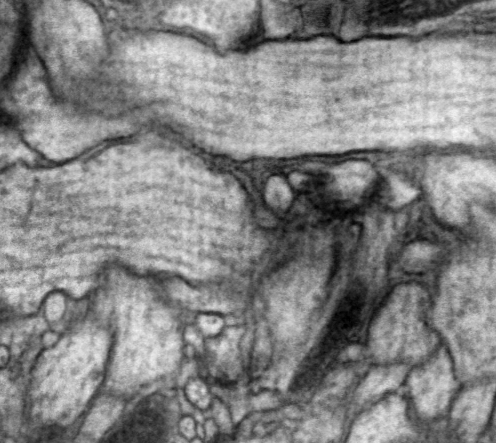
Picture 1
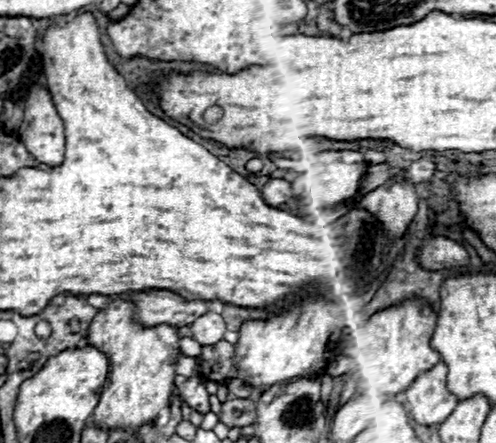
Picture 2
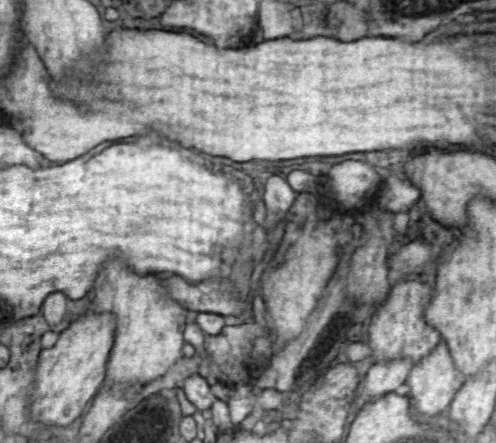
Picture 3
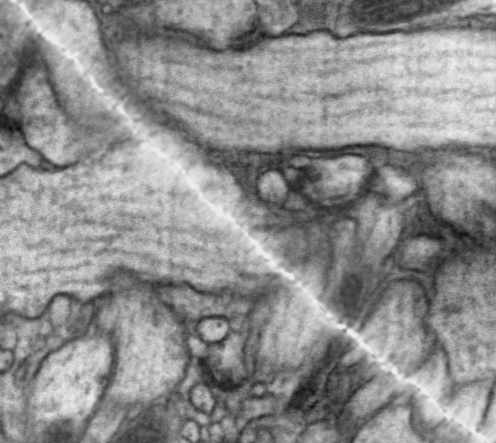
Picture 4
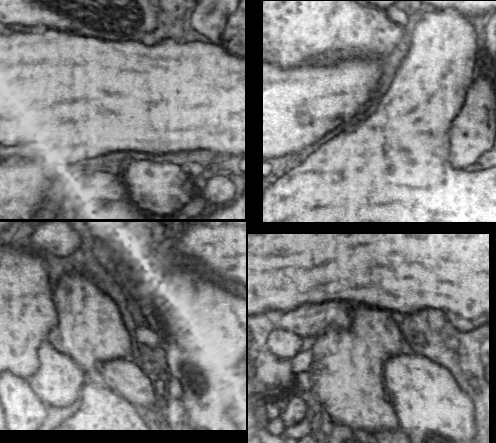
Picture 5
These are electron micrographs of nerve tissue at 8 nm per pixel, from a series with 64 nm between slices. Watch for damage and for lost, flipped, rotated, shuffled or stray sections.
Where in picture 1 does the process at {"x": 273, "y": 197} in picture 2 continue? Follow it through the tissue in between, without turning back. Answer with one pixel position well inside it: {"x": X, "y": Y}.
{"x": 278, "y": 195}

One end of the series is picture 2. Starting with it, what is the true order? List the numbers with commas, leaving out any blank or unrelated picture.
2, 5, 4, 1, 3

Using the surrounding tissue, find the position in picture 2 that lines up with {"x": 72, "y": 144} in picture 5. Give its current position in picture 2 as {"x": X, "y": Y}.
{"x": 420, "y": 134}

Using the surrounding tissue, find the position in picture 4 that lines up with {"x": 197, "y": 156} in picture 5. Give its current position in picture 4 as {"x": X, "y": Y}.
{"x": 293, "y": 149}

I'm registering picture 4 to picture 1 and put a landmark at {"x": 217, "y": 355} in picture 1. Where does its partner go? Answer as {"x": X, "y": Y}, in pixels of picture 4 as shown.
{"x": 222, "y": 359}

